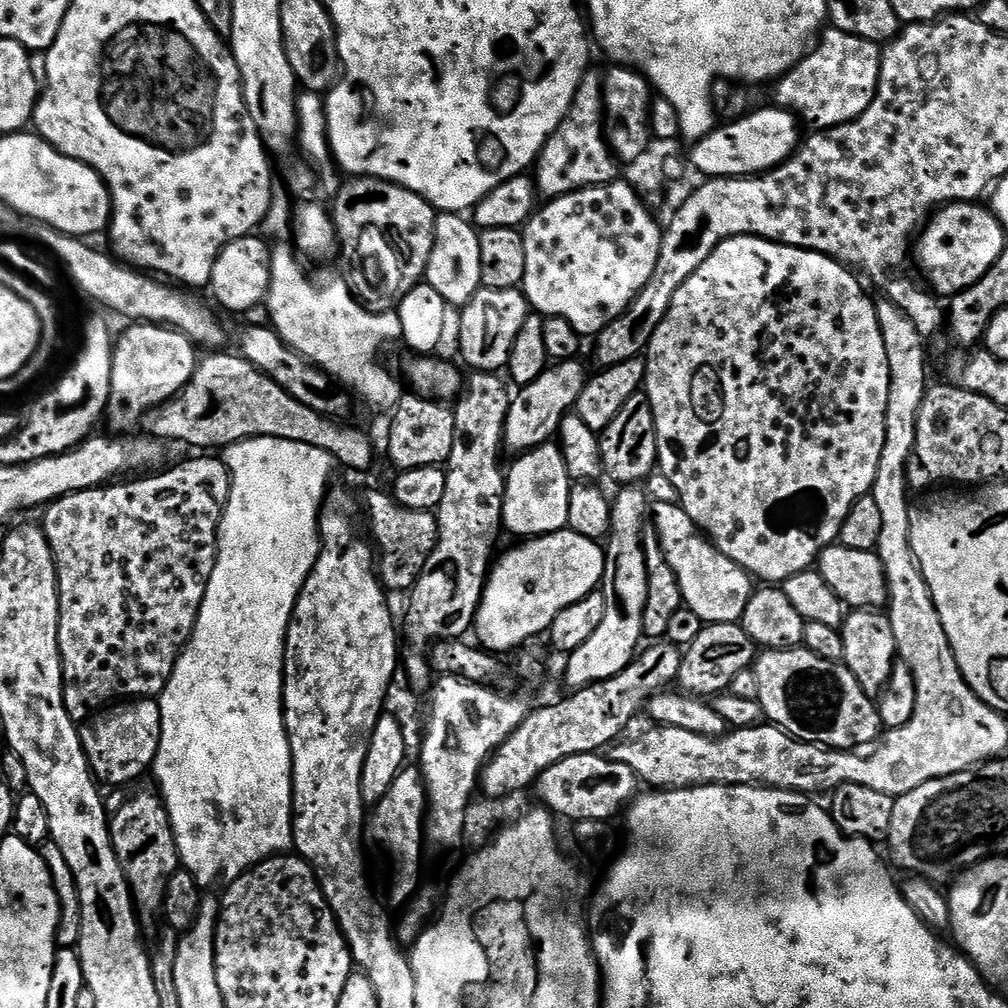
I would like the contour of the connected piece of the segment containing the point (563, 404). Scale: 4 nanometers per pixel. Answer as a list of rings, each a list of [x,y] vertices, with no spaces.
[[[579,359],[562,360],[555,366],[549,367],[534,382],[523,385],[511,397],[507,410],[506,426],[504,427],[504,448],[512,454],[523,454],[549,443],[544,436],[548,432],[553,437],[560,431],[560,423],[565,416],[575,409],[576,399],[582,394],[588,383],[589,373],[584,373]]]

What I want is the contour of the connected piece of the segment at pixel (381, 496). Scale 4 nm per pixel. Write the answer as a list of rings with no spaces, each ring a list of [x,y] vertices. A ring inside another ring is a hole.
[[[384,492],[366,493],[364,500],[362,496],[362,508],[363,511],[364,508],[368,511],[368,528],[372,531],[371,539],[378,549],[380,583],[389,593],[407,593],[418,582],[424,569],[424,562],[436,545],[438,538],[436,512],[404,508],[397,502],[395,496]]]

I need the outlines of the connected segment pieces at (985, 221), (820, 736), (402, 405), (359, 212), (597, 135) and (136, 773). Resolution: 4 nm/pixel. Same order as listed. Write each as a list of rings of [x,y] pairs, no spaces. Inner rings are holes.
[[[980,202],[946,204],[929,215],[914,244],[914,264],[920,267],[927,287],[937,297],[951,298],[974,286],[1006,251],[1006,229]]]
[[[781,648],[764,650],[759,653],[754,665],[756,672],[755,699],[761,704],[763,719],[775,724],[790,733],[795,740],[805,740],[811,744],[821,744],[823,748],[837,748],[843,752],[864,750],[875,745],[882,736],[880,709],[877,701],[858,686],[858,678],[850,674],[844,663],[826,662],[826,658],[818,658],[809,648]],[[828,704],[836,704],[832,712],[828,712]]]
[[[404,394],[391,413],[392,425],[388,428],[388,456],[400,472],[418,466],[444,466],[454,450],[455,411],[447,403],[426,396]]]
[[[357,176],[345,179],[345,181],[345,184],[340,188],[340,193],[336,196],[336,205],[331,205],[330,211],[336,222],[336,235],[339,247],[342,249],[342,256],[344,252],[344,260],[348,263],[346,279],[352,289],[352,294],[357,300],[363,302],[370,312],[391,312],[399,309],[402,298],[406,298],[406,294],[410,294],[410,290],[414,290],[425,279],[430,262],[430,250],[434,250],[434,226],[438,215],[437,209],[418,194],[414,194],[397,184],[392,184],[388,180],[379,180],[373,176]]]
[[[589,70],[574,94],[574,102],[566,118],[540,151],[534,165],[536,191],[541,197],[555,198],[584,188],[597,188],[613,183],[621,165],[608,147],[604,126],[604,77],[596,70]]]
[[[132,698],[127,702],[116,702],[107,710],[100,710],[89,716],[79,725],[79,730],[84,753],[97,781],[105,785],[124,786],[120,784],[138,779],[144,771],[147,773],[151,769],[156,760],[162,734],[160,705],[152,698]]]

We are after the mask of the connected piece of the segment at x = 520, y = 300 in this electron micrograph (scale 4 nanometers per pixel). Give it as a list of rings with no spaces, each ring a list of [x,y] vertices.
[[[481,286],[470,302],[459,309],[460,356],[477,372],[499,373],[507,369],[508,359],[514,350],[514,338],[522,330],[522,322],[530,314],[528,299],[520,288],[494,290]]]

